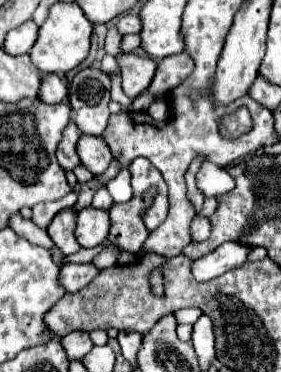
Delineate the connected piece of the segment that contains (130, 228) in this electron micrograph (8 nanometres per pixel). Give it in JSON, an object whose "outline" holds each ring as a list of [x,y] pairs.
{"outline":[[[155,188],[147,190],[143,196],[133,196],[129,202],[123,204],[111,204],[109,216],[111,216],[111,236],[107,242],[117,244],[125,250],[139,252],[143,242],[149,236],[149,230],[143,224],[143,214],[151,206]]]}

